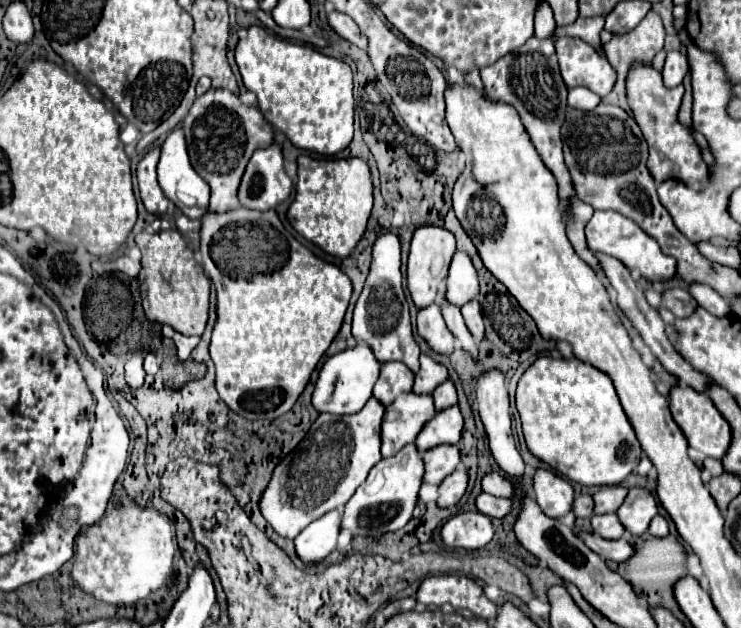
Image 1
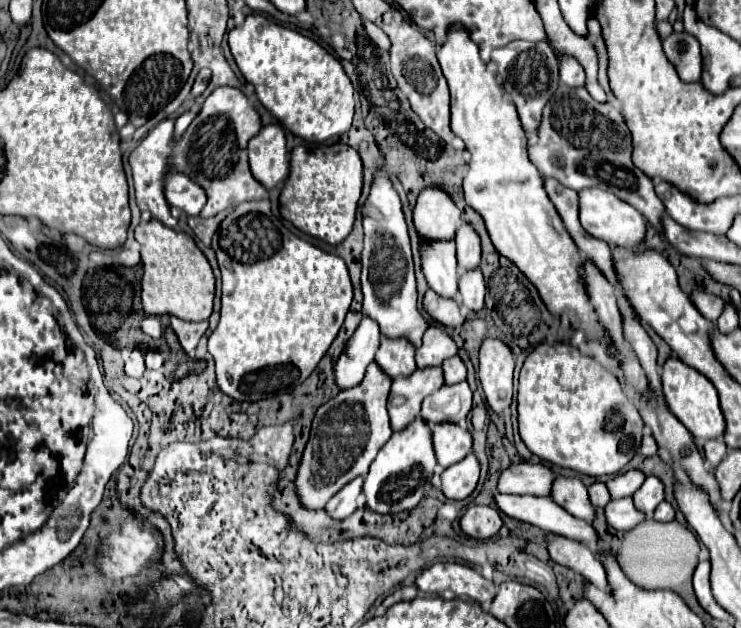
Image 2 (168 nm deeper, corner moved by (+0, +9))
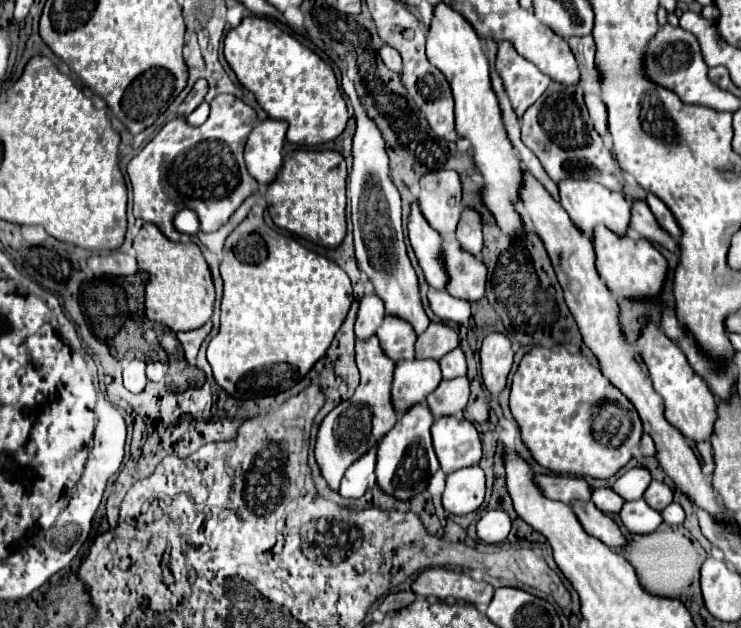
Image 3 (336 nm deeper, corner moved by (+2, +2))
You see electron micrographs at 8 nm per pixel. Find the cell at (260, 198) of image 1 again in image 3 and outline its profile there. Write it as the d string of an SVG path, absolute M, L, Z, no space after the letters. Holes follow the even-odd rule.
M265 119L249 133L245 147L245 163L249 173L261 185L269 185L281 169L281 149L285 145L287 123L277 119Z

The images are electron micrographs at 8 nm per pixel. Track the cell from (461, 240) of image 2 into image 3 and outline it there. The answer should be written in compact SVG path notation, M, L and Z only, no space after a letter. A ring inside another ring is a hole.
M463 207L459 225L457 225L457 239L461 241L463 249L473 253L473 255L481 255L483 249L483 235L481 235L481 213L475 211L473 207Z

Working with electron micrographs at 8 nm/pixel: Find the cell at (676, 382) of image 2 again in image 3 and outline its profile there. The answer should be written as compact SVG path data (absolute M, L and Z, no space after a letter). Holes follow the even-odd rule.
M645 323L637 339L637 353L639 353L639 345L643 345L639 357L649 369L649 379L653 383L653 389L663 399L667 421L673 427L677 427L685 437L691 437L693 441L707 441L713 433L713 423L717 419L717 403L705 379L701 379L693 371L693 367L685 359L685 353L673 343L673 339L665 337L659 325Z

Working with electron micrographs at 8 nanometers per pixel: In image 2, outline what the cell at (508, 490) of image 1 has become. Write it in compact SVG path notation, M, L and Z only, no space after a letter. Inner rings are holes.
M511 464L499 474L497 490L505 494L531 494L531 496L549 496L551 482L555 480L553 472L541 464Z

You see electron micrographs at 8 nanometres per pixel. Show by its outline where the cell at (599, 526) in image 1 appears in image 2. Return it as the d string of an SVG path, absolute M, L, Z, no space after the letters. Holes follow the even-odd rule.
M621 498L621 500L611 500L605 506L605 518L607 524L615 530L631 530L645 520L645 514L633 506L631 498Z

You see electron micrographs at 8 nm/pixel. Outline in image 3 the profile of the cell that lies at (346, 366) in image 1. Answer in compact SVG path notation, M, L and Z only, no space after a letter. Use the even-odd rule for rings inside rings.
M373 291L365 293L361 297L361 305L359 305L359 313L357 313L355 335L359 339L371 337L373 333L377 333L377 327L383 317L385 317L385 305L381 303L381 297L377 297Z

